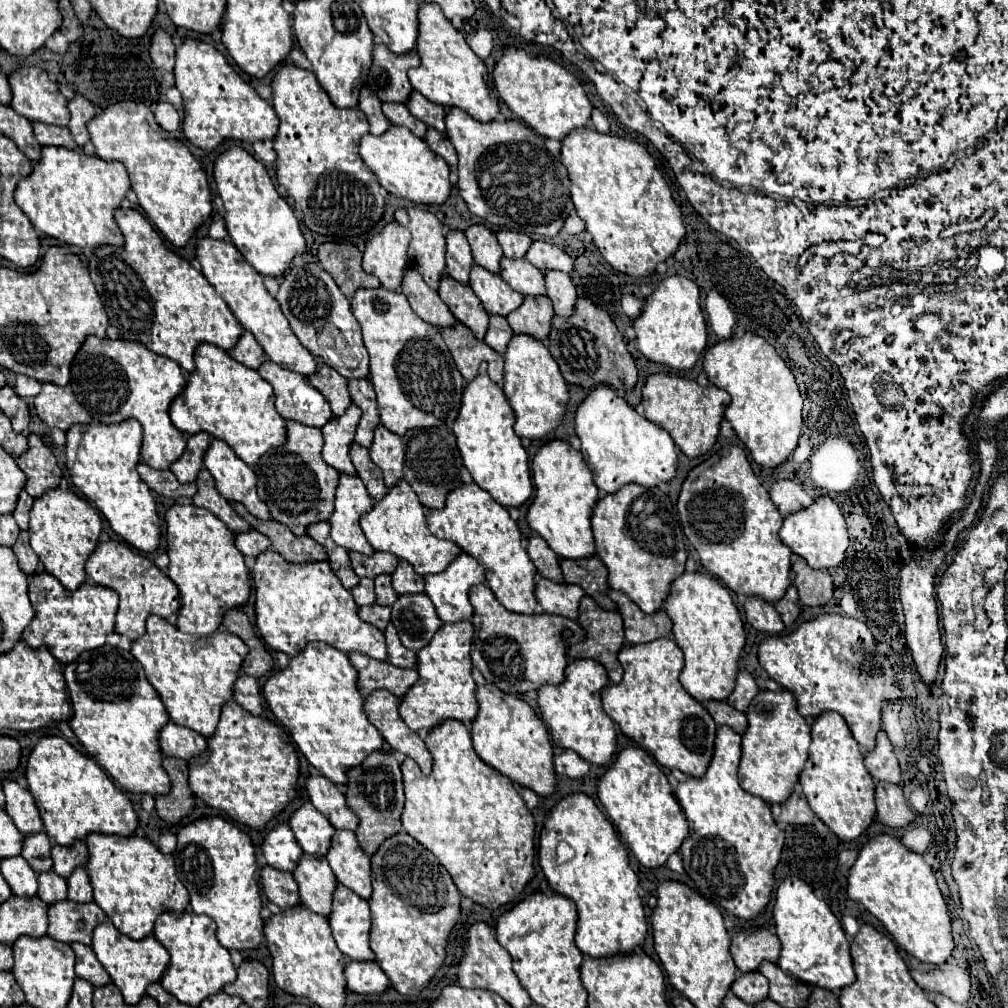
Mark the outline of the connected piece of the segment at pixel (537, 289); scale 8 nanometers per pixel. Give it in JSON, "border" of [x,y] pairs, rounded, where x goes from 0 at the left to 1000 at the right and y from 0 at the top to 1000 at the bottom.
{"border":[[[499,255],[495,261],[495,273],[503,279],[503,283],[517,293],[541,293],[541,279],[539,271],[527,263],[521,255],[519,257],[505,257]]]}

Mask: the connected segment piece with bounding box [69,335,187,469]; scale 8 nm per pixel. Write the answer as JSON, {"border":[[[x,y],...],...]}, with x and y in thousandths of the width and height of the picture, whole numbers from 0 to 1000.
{"border":[[[88,332],[70,360],[70,378],[76,398],[88,408],[94,418],[118,420],[132,414],[142,424],[140,455],[152,465],[168,465],[170,457],[182,449],[186,434],[170,422],[168,402],[184,384],[184,374],[174,358],[150,350],[138,338],[100,336]]]}

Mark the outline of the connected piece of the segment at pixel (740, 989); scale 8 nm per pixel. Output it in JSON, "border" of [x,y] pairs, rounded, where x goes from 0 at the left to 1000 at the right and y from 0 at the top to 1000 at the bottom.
{"border":[[[731,963],[731,971],[725,977],[725,983],[733,991],[741,993],[743,997],[749,997],[751,993],[759,991],[761,989],[761,981],[763,981],[761,971],[753,963],[741,963],[741,965]]]}

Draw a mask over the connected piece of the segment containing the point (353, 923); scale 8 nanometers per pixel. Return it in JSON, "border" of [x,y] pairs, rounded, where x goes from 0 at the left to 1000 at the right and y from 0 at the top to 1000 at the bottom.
{"border":[[[334,874],[324,912],[334,939],[346,951],[372,951],[366,939],[366,910],[364,894]]]}

